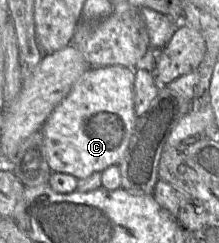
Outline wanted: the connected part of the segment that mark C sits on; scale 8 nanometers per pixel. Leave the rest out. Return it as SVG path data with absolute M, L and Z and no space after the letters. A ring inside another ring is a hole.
M112 65L89 67L74 83L40 129L52 173L83 179L119 163L138 118L134 111L134 78L133 68Z

